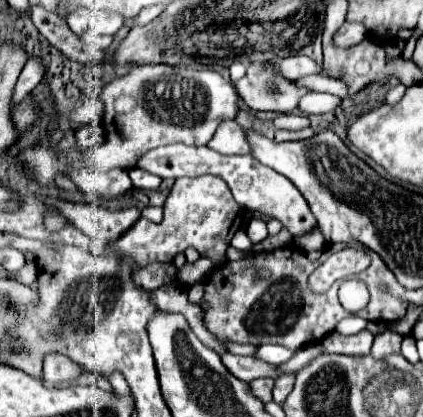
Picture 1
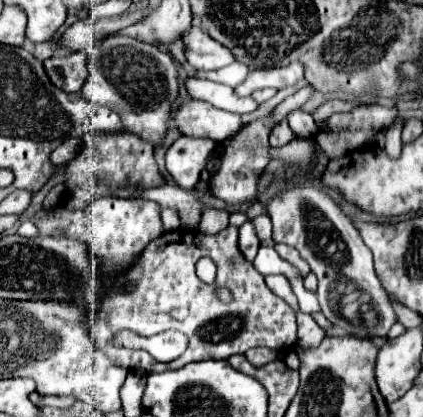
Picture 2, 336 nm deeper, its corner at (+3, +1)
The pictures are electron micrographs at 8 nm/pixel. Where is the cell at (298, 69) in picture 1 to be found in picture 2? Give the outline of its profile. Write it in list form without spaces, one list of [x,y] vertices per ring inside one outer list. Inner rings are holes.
[[[191,25],[187,31],[183,31],[181,41],[185,47],[187,63],[195,69],[213,71],[213,69],[221,69],[221,67],[235,61],[235,57],[229,49],[225,49],[221,43],[213,41],[197,25]]]

